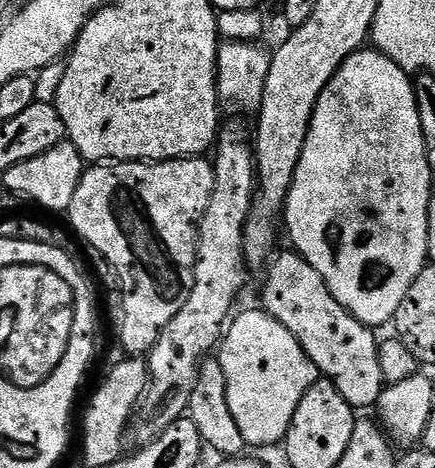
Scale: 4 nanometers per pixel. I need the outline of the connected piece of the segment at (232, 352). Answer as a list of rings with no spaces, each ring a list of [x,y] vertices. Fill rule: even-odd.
[[[256,309],[238,313],[219,343],[219,361],[227,380],[227,404],[231,404],[231,416],[235,416],[235,424],[239,424],[249,448],[284,443],[299,400],[319,381],[317,365],[303,352],[299,340],[264,309]]]

